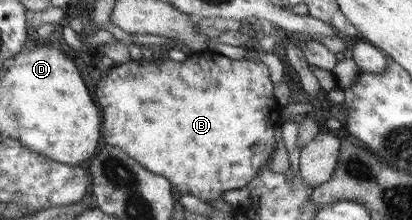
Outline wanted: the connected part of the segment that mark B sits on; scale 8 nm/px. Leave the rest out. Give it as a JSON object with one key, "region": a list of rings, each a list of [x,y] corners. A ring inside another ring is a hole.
{"region":[[[202,53],[189,54],[188,58],[182,62],[173,61],[170,59],[161,60],[155,59],[153,62],[145,61],[139,63],[136,61],[129,61],[120,65],[115,64],[107,70],[103,70],[95,90],[97,102],[101,104],[104,115],[104,139],[103,144],[110,144],[117,148],[124,149],[133,160],[139,160],[149,172],[157,173],[159,176],[168,177],[173,185],[176,185],[177,190],[182,194],[191,194],[202,200],[209,202],[210,200],[217,200],[222,198],[221,194],[227,190],[237,190],[237,188],[245,188],[247,184],[251,183],[256,178],[259,168],[267,162],[269,154],[275,150],[277,144],[277,126],[282,115],[282,107],[277,104],[277,100],[273,98],[273,82],[269,78],[269,68],[265,66],[260,60],[247,62],[247,58],[240,60],[231,60],[227,56],[215,56],[215,58],[205,58]]]}

